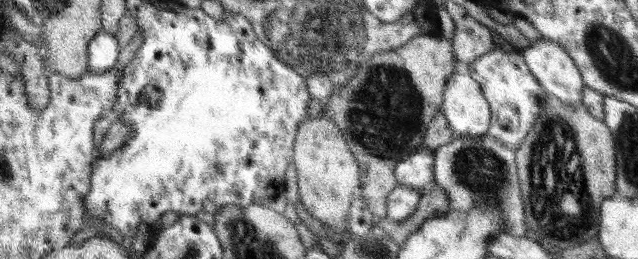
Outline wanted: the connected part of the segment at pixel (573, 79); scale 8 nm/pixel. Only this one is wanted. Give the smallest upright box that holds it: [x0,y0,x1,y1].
[521,38,586,104]

